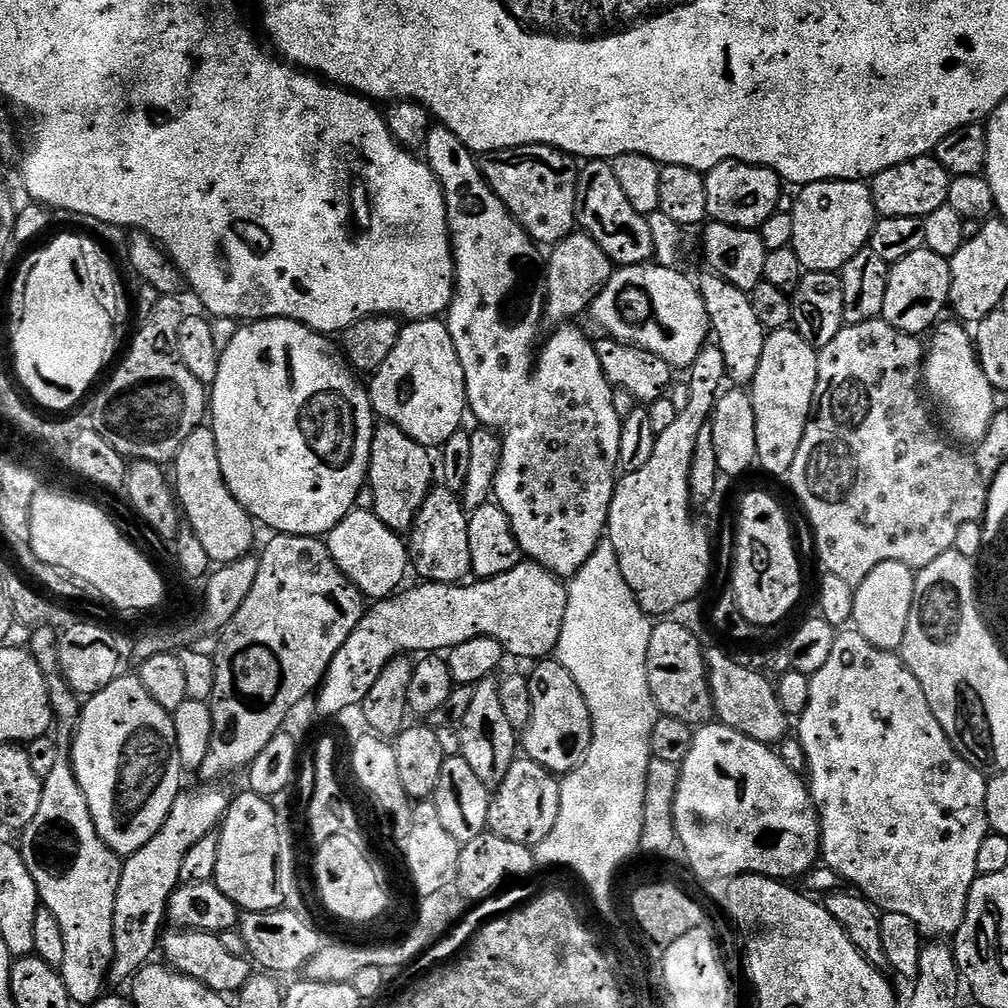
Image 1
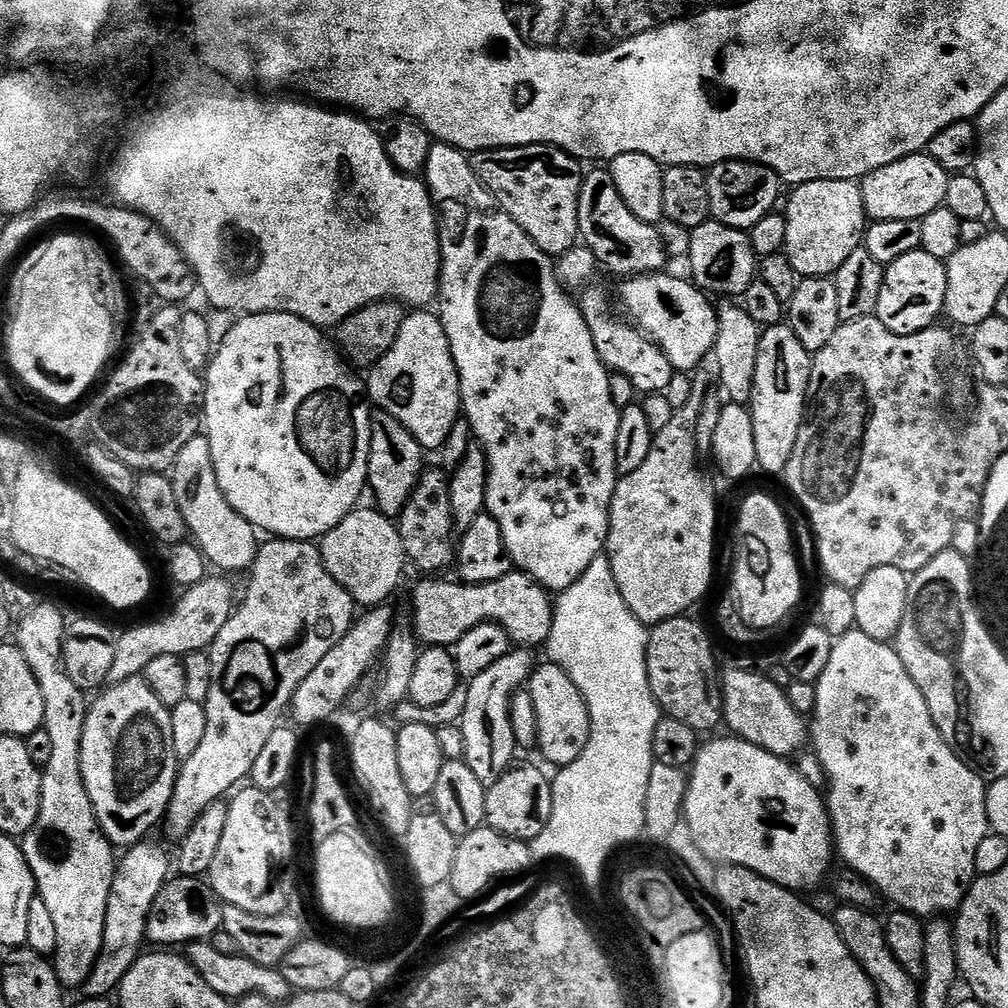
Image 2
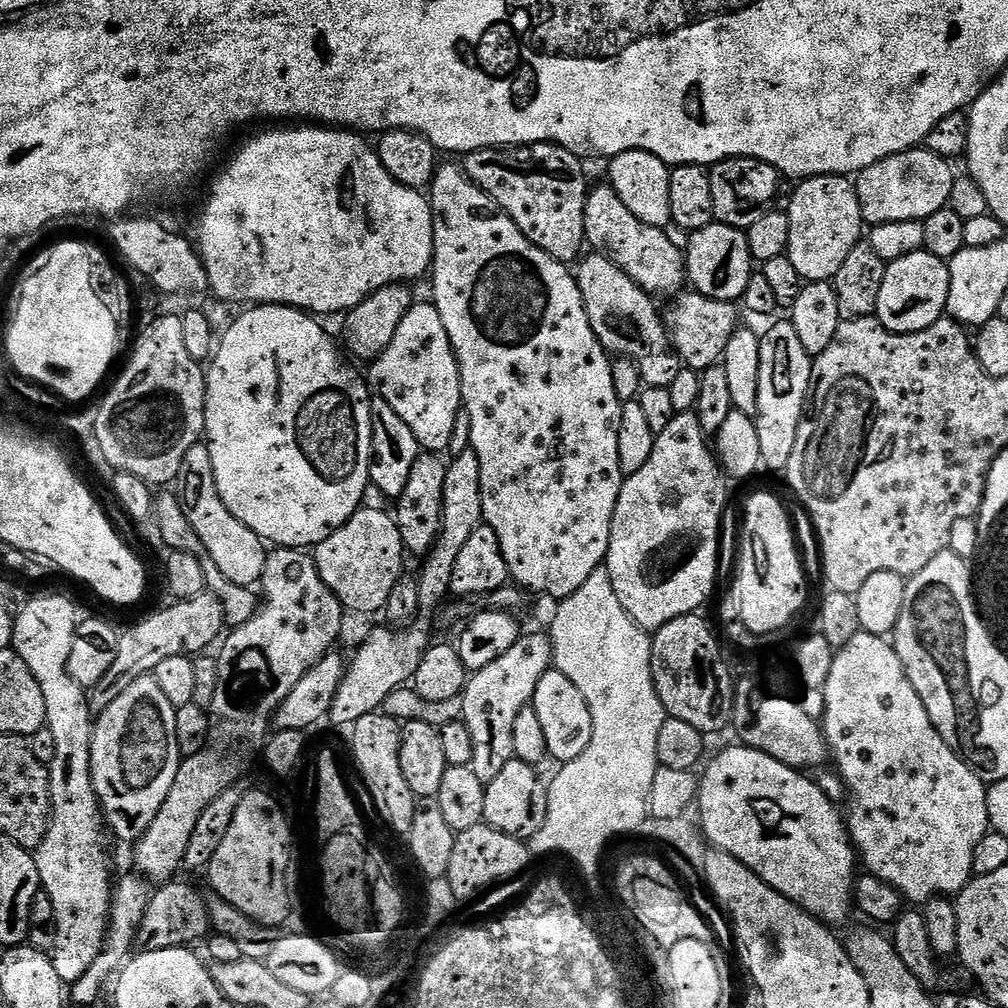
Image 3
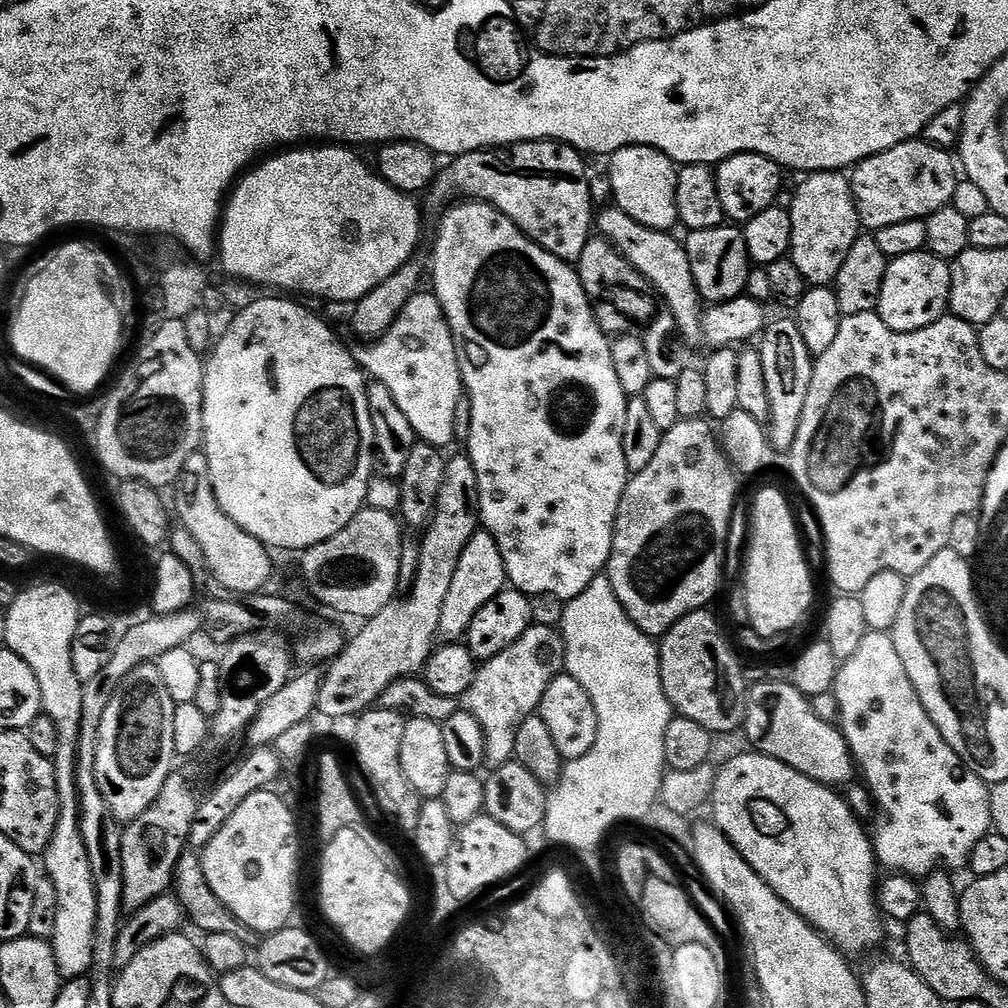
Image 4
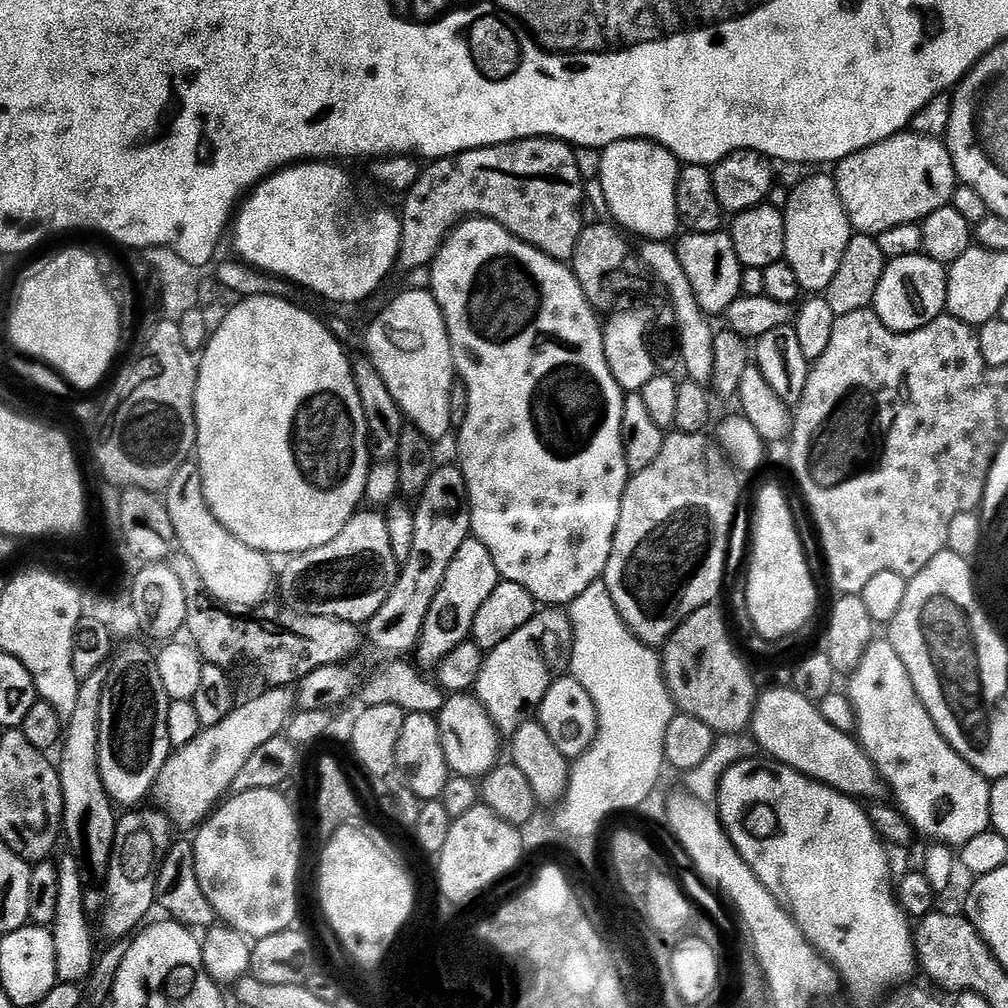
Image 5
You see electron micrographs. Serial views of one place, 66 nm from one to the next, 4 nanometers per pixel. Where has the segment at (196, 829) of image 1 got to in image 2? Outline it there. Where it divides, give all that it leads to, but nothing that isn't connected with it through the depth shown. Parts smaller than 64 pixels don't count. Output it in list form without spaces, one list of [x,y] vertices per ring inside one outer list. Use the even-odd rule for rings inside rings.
[[[139,843],[133,845],[119,863],[115,882],[112,883],[110,902],[107,904],[107,922],[104,931],[104,950],[89,973],[86,981],[87,995],[92,998],[107,997],[121,985],[125,975],[139,959],[142,944],[147,941],[150,917],[159,903],[171,877],[170,862],[160,848],[148,848]]]

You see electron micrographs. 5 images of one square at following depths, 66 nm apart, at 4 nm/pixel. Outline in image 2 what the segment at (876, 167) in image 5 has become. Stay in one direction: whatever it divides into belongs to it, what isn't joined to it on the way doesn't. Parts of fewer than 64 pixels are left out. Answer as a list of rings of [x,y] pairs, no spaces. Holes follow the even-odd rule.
[[[926,154],[907,156],[898,162],[890,162],[890,166],[882,166],[882,170],[872,171],[859,181],[869,221],[924,220],[926,214],[934,214],[934,210],[945,207],[949,179],[950,173],[942,170],[942,166],[938,166],[938,162]]]

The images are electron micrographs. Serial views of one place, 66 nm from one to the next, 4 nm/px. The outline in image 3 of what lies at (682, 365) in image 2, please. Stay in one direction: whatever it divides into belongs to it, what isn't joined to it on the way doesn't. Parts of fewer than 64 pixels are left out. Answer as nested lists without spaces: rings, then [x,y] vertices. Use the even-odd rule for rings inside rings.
[[[695,290],[677,295],[674,303],[676,305],[666,312],[666,327],[670,333],[672,346],[681,361],[699,374],[719,365],[726,350],[726,342],[730,342],[738,327],[737,305],[727,300],[706,298],[701,292]]]

